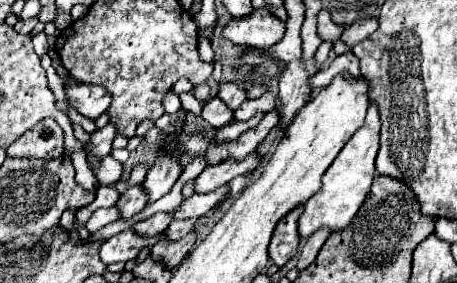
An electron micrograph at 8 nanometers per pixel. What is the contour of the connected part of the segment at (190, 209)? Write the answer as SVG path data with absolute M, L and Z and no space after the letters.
M224 185L224 187L220 187L220 189L212 191L212 193L204 193L204 195L196 195L196 193L194 193L192 197L184 199L182 205L180 205L176 211L170 211L170 215L172 215L174 221L190 219L190 217L202 217L202 215L208 213L216 203L220 203L220 201L224 199L226 191L228 191L228 187Z

